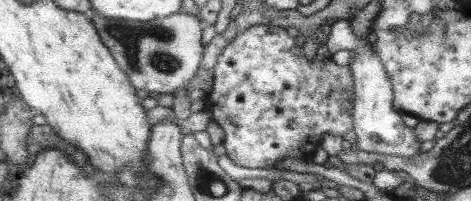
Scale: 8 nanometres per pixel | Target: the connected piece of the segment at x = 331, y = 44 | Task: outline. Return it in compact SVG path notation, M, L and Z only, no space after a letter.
M352 17L334 20L326 39L326 48L330 55L340 50L355 51L351 65L354 95L352 119L356 137L354 146L370 153L390 154L412 159L416 154L420 154L420 143L411 129L401 121L399 115L392 111L391 82L385 75L381 62L374 56L371 44L368 44L366 37L353 34L351 21Z

